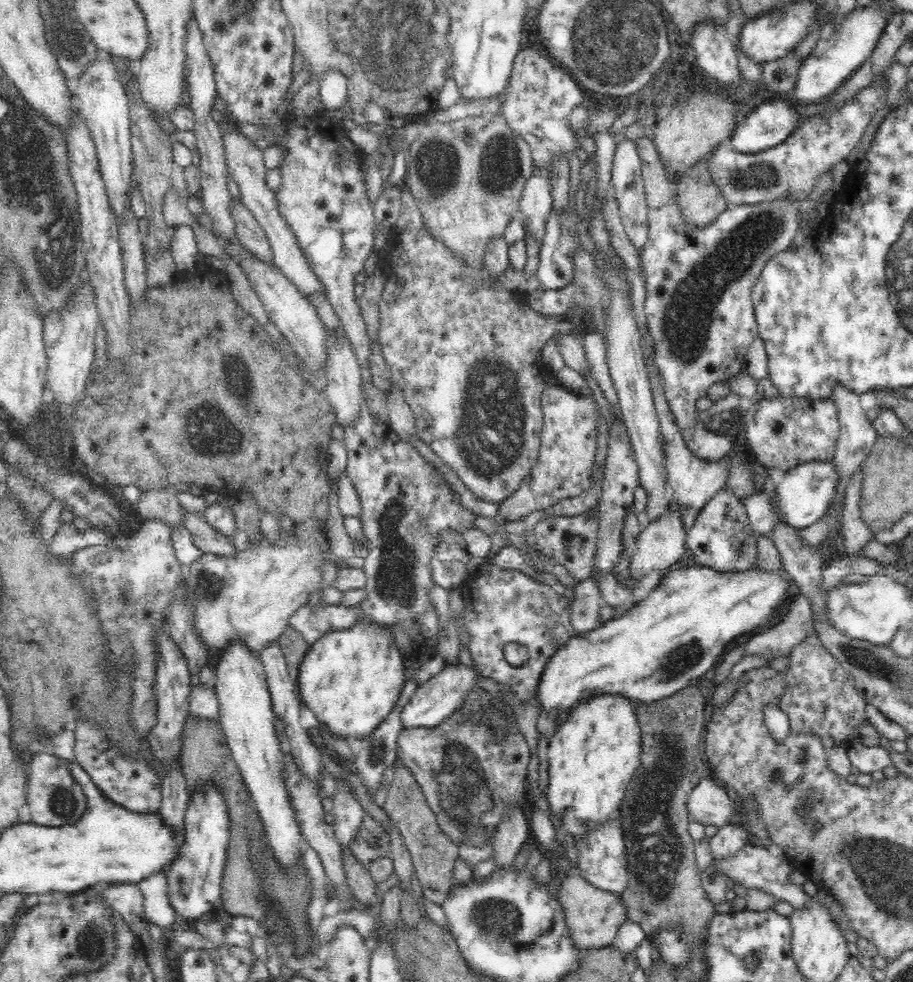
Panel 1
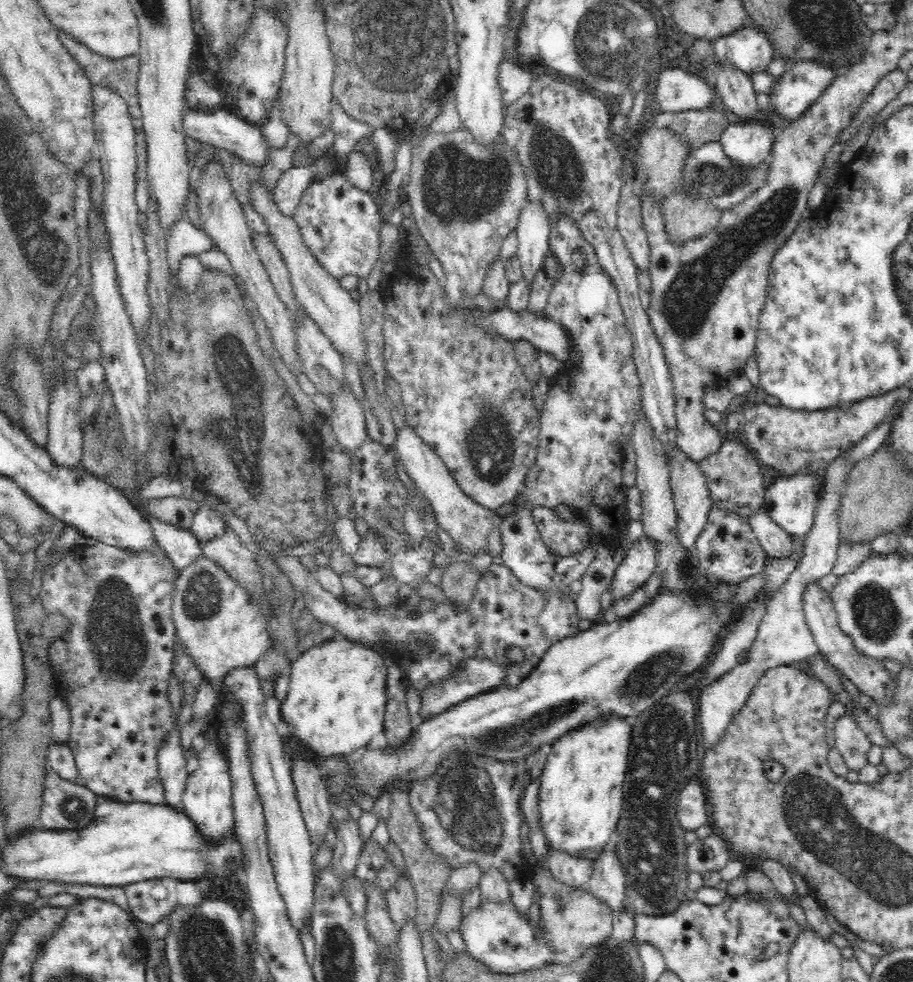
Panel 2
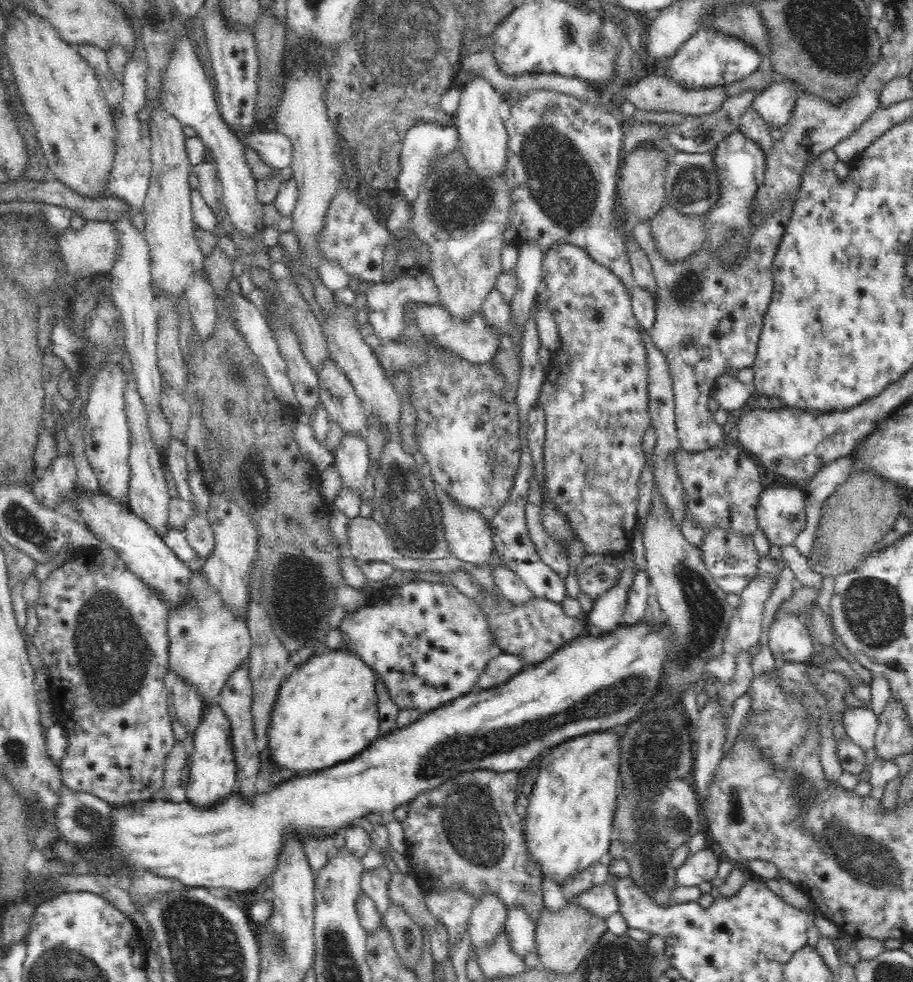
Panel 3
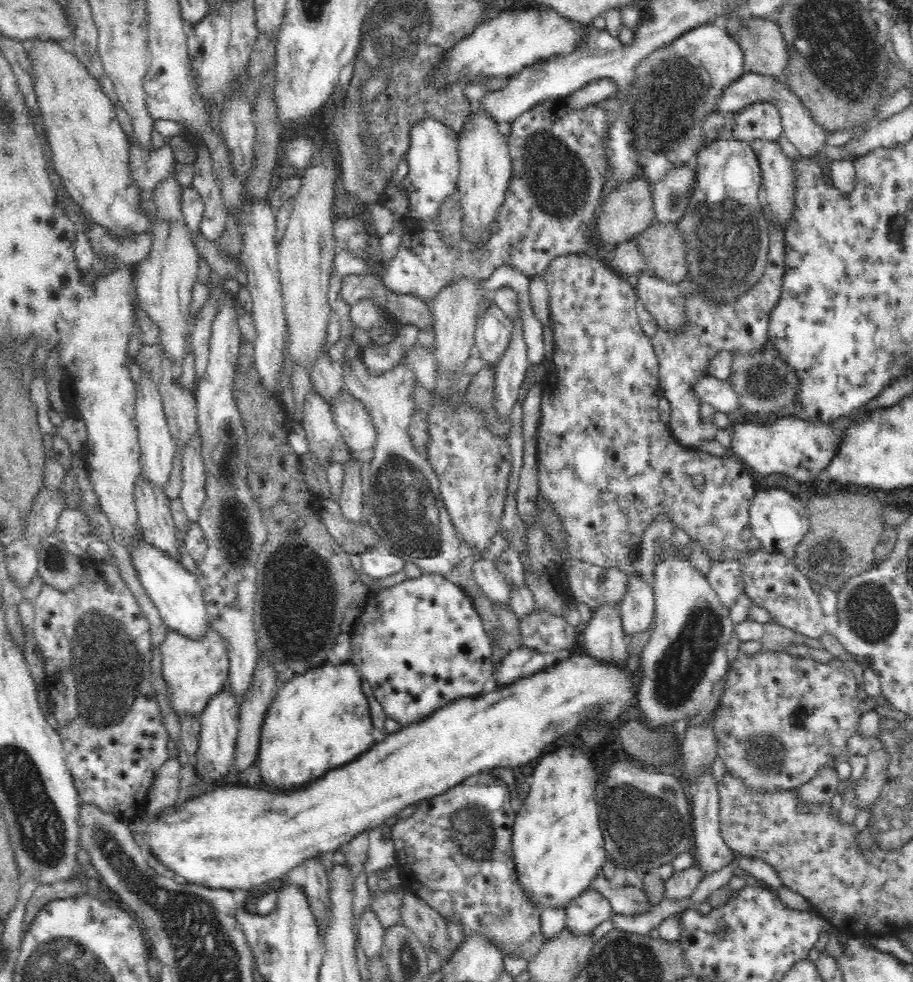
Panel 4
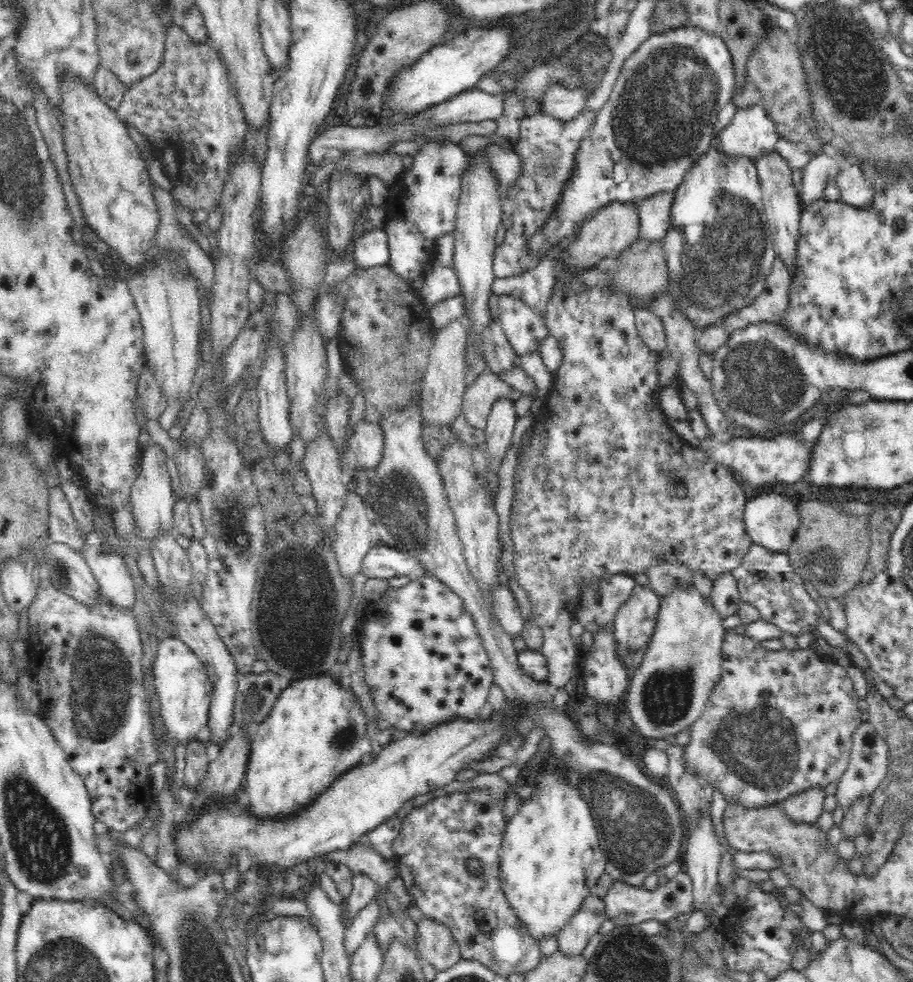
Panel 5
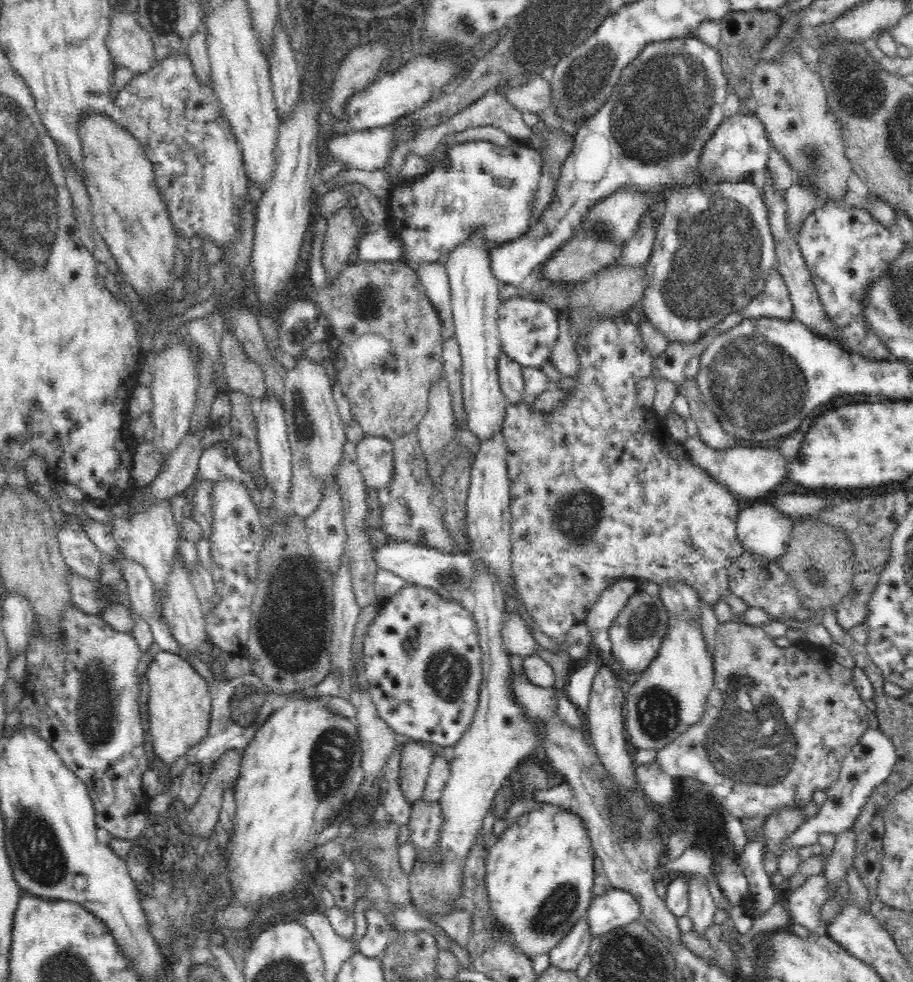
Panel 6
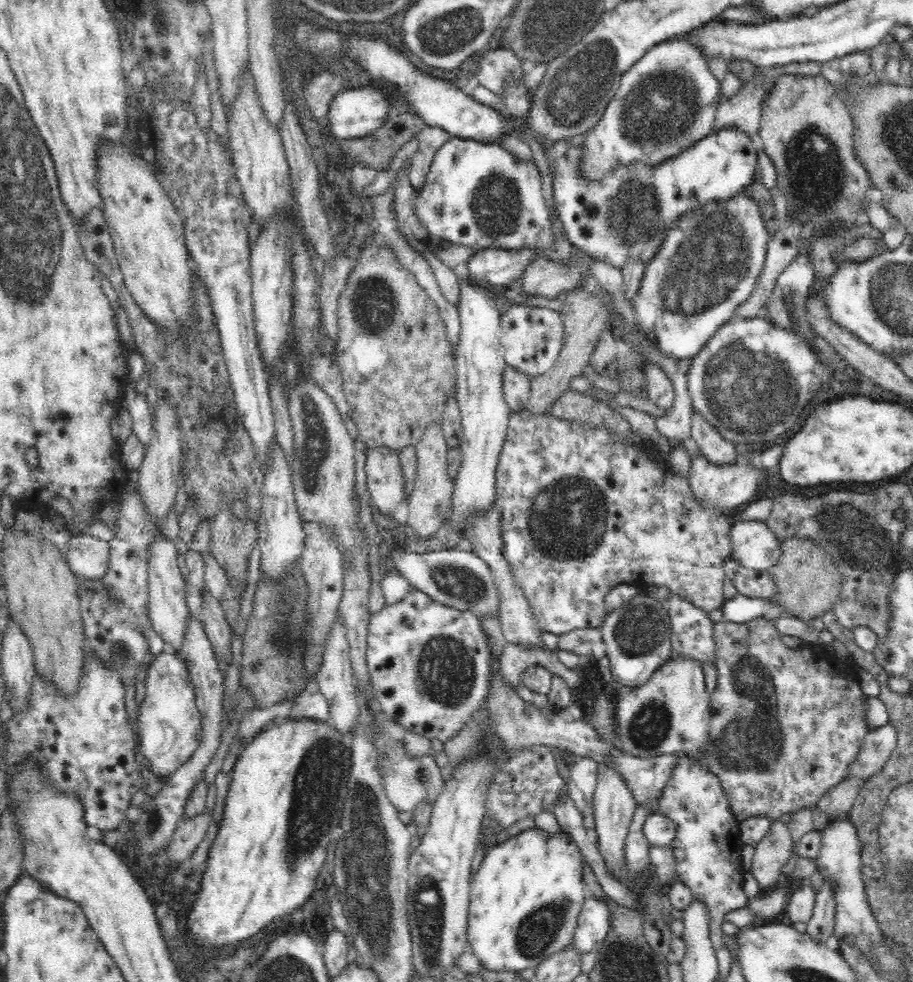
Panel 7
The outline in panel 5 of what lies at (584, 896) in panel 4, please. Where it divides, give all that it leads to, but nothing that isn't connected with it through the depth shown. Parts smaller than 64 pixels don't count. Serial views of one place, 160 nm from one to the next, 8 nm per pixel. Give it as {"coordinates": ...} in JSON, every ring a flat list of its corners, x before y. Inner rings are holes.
{"coordinates":[[592,891,582,904,574,910,558,931,559,949,566,954,580,954,588,940,600,930,602,922,608,918,605,899]]}

